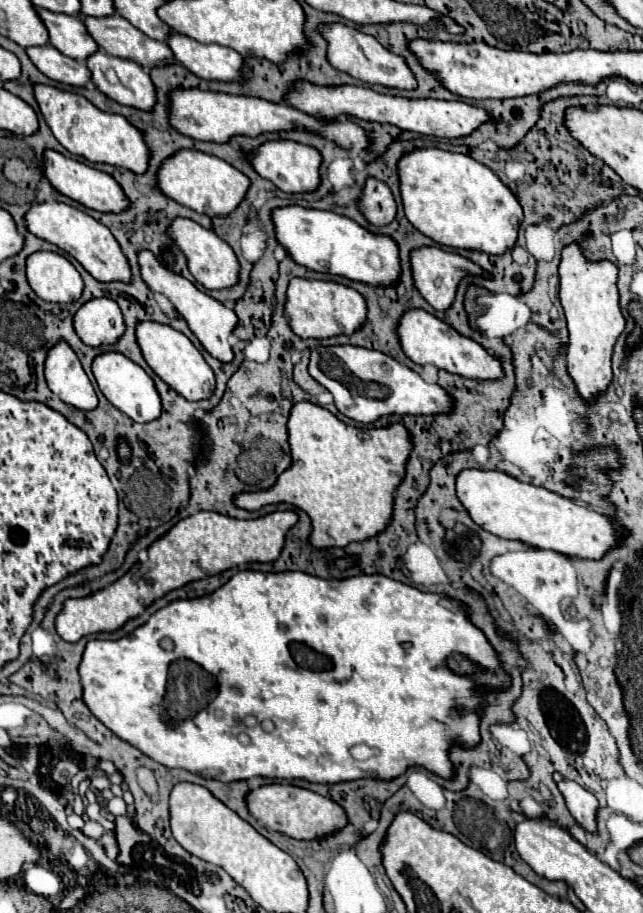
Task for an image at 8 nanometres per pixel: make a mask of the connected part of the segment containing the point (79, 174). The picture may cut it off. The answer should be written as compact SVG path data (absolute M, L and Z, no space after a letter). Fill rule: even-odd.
M46 150L44 160L46 160L46 178L64 196L80 202L86 208L106 212L106 214L108 212L112 212L112 214L124 212L124 208L128 208L128 196L124 196L124 190L114 180L114 176L110 176L110 174L102 172L102 170L90 168L90 166L78 162L78 160L66 158L66 156L62 156L62 154L54 152L54 150Z

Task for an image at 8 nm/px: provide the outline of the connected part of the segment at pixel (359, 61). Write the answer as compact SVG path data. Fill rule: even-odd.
M344 24L320 26L320 30L328 42L328 60L340 72L346 72L352 78L358 78L366 84L380 84L380 86L398 88L398 90L414 90L416 88L416 78L412 76L412 70L406 64L406 60L402 56L396 56L394 52L386 50L376 38L362 34L354 28L348 28Z

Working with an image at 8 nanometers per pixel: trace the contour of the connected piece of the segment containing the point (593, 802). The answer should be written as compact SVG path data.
M554 774L554 780L558 782L558 788L560 788L560 792L566 798L566 806L568 806L570 814L576 818L576 822L586 832L598 834L596 816L598 816L600 806L598 806L596 796L592 792L588 792L586 788L582 788L580 784L570 782L570 780L564 780L560 774Z

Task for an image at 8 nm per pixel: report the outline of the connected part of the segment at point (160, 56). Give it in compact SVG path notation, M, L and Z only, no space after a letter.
M108 16L108 18L84 18L84 24L90 32L90 36L98 42L98 46L110 54L110 56L118 56L118 58L126 58L132 60L144 68L158 68L158 66L168 66L168 64L176 64L176 58L170 50L170 46L166 42L158 42L148 38L144 32L140 32L138 28L134 28L128 20L124 20L122 16Z

